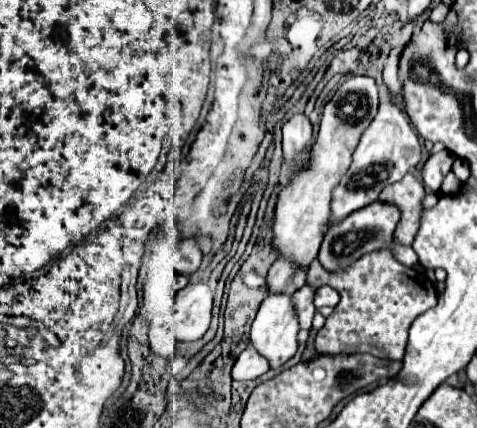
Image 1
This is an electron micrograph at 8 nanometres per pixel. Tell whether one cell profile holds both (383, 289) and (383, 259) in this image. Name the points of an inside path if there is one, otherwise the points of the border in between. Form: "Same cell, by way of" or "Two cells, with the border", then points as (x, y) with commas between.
Same cell, by way of (376, 273)

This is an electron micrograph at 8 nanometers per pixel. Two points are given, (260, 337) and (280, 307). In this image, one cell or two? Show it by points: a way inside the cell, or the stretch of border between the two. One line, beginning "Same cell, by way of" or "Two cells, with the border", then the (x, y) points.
Same cell, by way of (267, 322)

